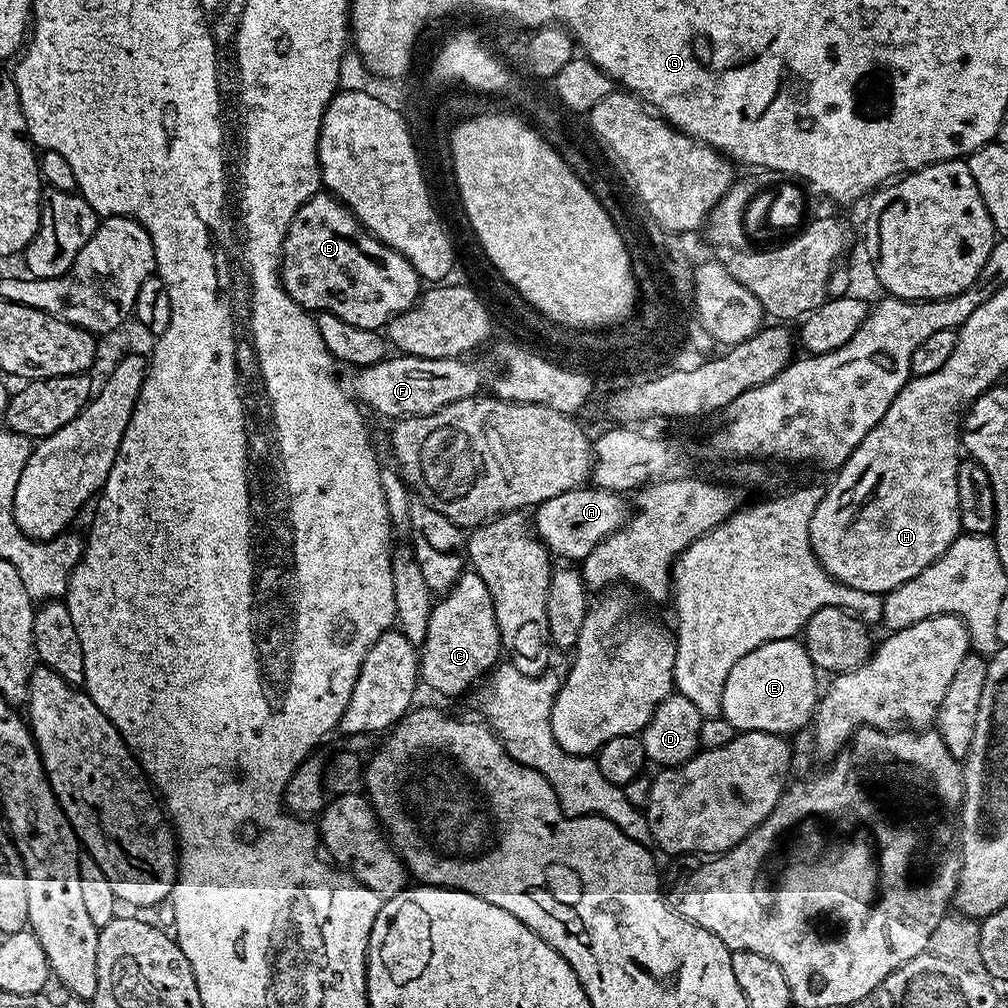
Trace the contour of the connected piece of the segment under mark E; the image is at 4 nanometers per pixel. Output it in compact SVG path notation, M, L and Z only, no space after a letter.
M796 638L763 643L738 660L726 678L722 692L722 712L738 732L768 732L787 735L811 723L820 685L814 679L818 670L803 643Z

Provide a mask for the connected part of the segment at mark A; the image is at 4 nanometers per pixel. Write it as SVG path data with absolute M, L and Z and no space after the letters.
M581 486L574 490L566 490L566 494L557 494L554 498L535 505L534 531L544 541L544 547L553 557L561 556L564 559L561 561L564 562L583 562L590 554L590 550L598 546L598 542L602 542L610 533L620 529L624 521L628 519L630 508L624 505L624 500L625 497L619 492L611 492L595 486Z

